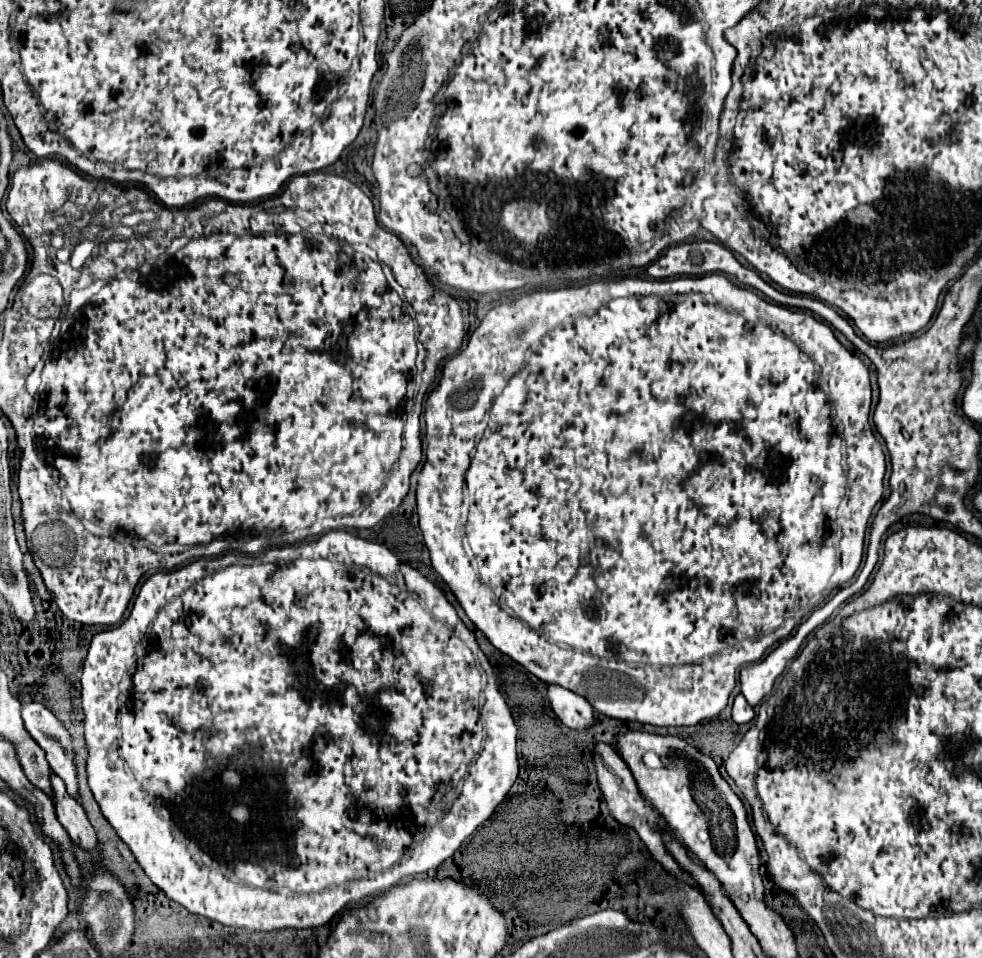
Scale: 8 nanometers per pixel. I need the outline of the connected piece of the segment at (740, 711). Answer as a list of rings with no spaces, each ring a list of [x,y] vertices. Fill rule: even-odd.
[[[738,694],[734,698],[734,706],[732,706],[732,720],[736,724],[748,724],[754,718],[754,710],[752,706],[746,702],[746,698],[742,694]]]

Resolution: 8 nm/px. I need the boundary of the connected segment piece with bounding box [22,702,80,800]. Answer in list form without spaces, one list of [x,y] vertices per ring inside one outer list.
[[[40,702],[22,704],[22,720],[24,720],[28,734],[46,752],[46,760],[50,768],[64,780],[64,784],[68,786],[68,792],[76,800],[80,800],[78,786],[76,786],[74,752],[72,752],[72,742],[70,742],[66,728]]]

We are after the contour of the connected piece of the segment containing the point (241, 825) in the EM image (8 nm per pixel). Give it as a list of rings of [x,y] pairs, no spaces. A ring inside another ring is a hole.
[[[332,530],[320,536],[320,540],[308,542],[308,544],[286,545],[280,548],[272,548],[268,552],[262,552],[258,556],[242,556],[242,554],[226,554],[214,560],[196,560],[188,566],[182,566],[178,570],[170,572],[156,572],[152,574],[140,588],[134,608],[130,616],[118,626],[104,630],[96,634],[90,642],[87,656],[84,660],[84,672],[82,672],[82,708],[84,708],[84,724],[86,724],[86,772],[88,772],[88,784],[90,790],[104,814],[104,818],[112,824],[116,834],[128,844],[132,854],[136,856],[138,864],[144,868],[144,872],[150,876],[150,880],[166,892],[166,896],[178,904],[182,904],[188,912],[200,914],[204,918],[216,920],[224,926],[232,928],[246,928],[246,930],[280,930],[280,928],[316,928],[330,922],[338,912],[344,912],[348,906],[354,906],[370,896],[380,896],[388,892],[392,886],[396,886],[406,876],[416,876],[428,870],[436,870],[446,858],[450,858],[460,844],[484,822],[490,818],[490,814],[496,810],[496,806],[504,800],[512,784],[516,782],[519,774],[519,761],[517,754],[518,728],[514,724],[514,718],[508,710],[508,704],[498,692],[494,667],[487,656],[481,651],[474,632],[466,628],[466,625],[456,614],[454,606],[446,600],[446,596],[418,570],[412,566],[400,562],[390,548],[385,544],[376,544],[374,541],[362,540],[353,533],[344,530]],[[334,890],[334,896],[330,898],[328,892]]]

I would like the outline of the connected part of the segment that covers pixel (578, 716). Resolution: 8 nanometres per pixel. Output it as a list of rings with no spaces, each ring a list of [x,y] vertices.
[[[548,684],[546,692],[548,692],[550,708],[560,718],[560,722],[566,724],[568,728],[582,730],[594,724],[594,712],[586,698],[556,684]]]

